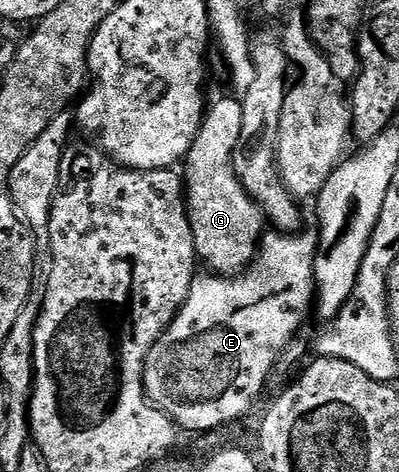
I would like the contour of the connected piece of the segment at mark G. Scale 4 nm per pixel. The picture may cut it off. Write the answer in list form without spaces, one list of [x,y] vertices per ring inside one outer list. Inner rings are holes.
[[[234,96],[224,97],[207,106],[204,114],[204,122],[200,125],[198,135],[190,147],[188,156],[184,158],[182,165],[182,180],[186,186],[186,208],[188,222],[194,235],[196,255],[201,262],[209,265],[213,274],[225,279],[231,279],[241,274],[249,264],[256,260],[256,250],[260,238],[266,232],[266,218],[264,212],[254,203],[254,199],[242,187],[242,183],[236,177],[232,166],[232,150],[235,149],[238,139],[242,135],[242,107]]]

